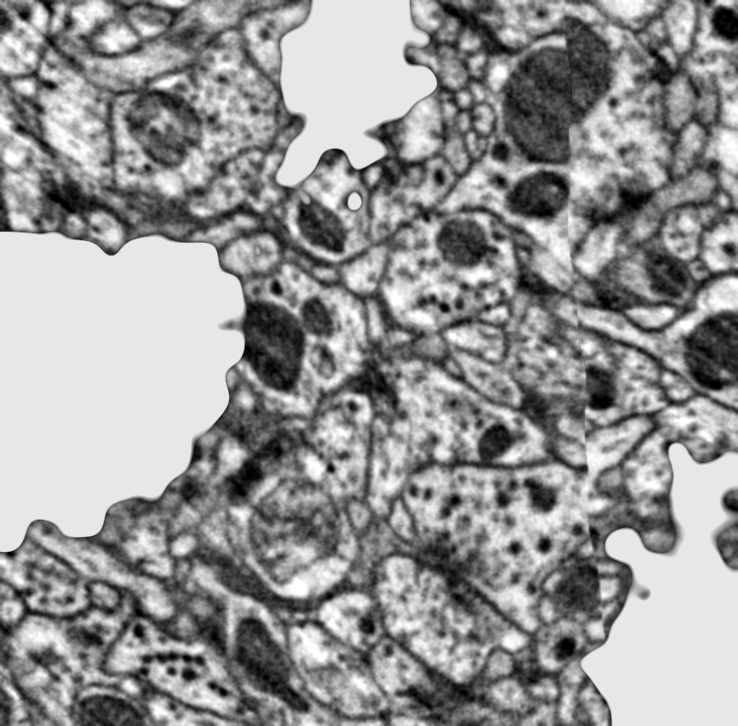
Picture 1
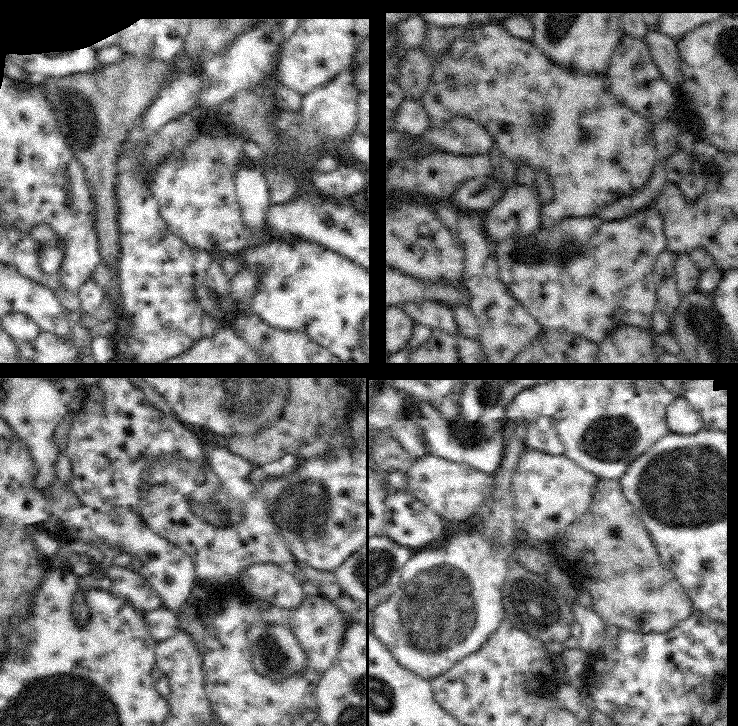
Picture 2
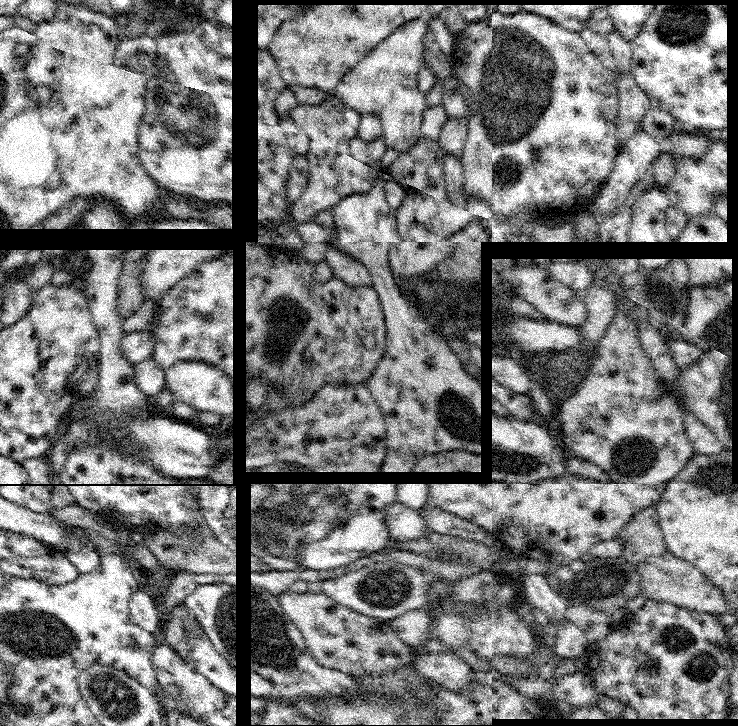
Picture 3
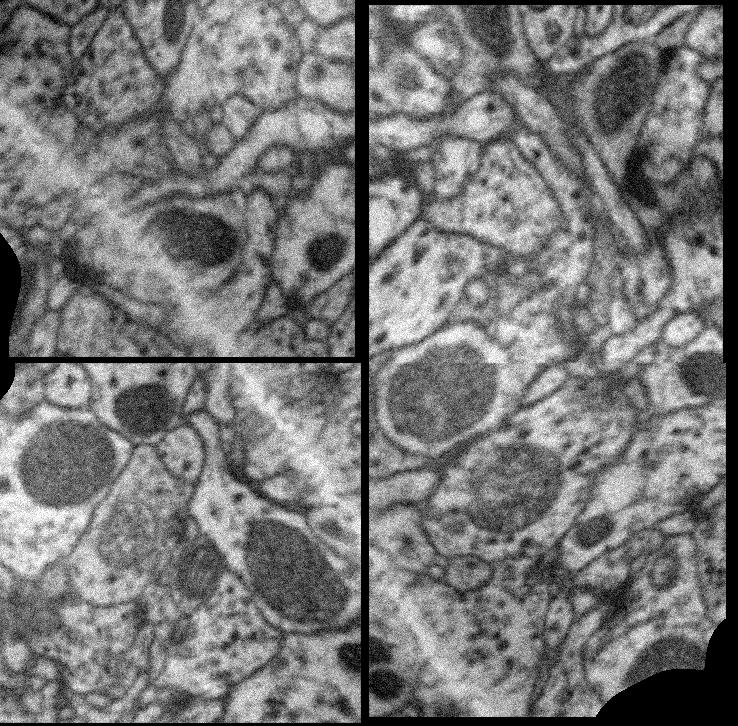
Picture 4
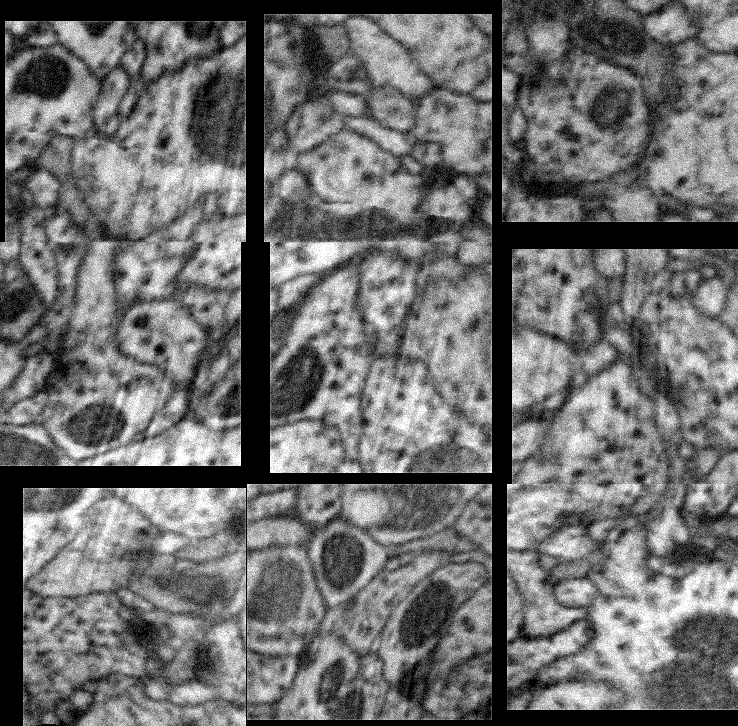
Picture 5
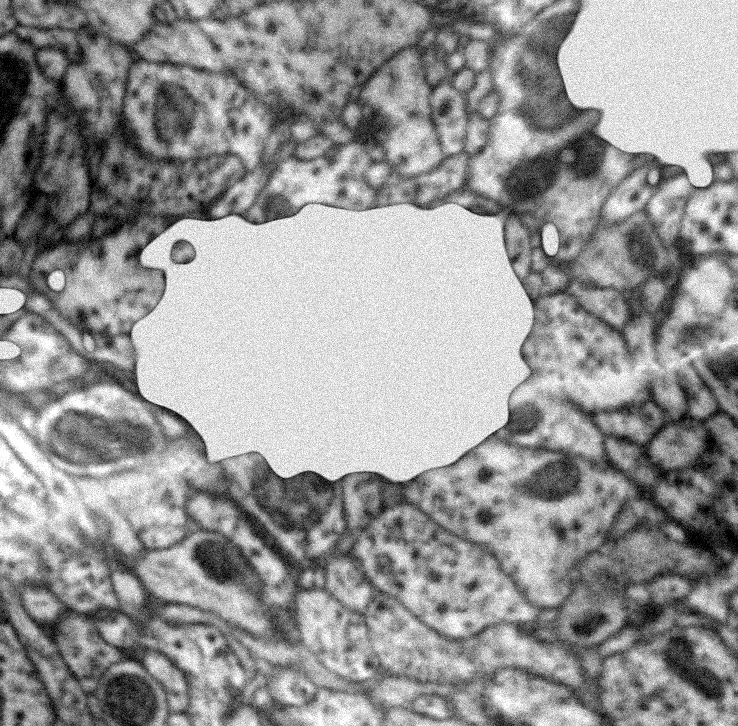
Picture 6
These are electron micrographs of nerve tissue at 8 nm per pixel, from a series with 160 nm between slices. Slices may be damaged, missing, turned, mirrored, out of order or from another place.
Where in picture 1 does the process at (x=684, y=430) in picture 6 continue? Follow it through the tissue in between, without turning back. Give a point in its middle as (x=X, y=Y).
(x=508, y=531)

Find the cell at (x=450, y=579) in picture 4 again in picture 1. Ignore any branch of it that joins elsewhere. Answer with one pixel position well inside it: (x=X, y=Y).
(x=341, y=678)

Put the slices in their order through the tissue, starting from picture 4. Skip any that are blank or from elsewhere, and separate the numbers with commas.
4, 2, 5, 3, 1, 6

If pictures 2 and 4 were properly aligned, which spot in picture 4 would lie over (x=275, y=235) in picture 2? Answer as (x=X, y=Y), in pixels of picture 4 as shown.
(x=436, y=228)

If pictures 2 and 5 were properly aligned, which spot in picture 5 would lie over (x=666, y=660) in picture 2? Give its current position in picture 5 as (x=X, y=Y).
(x=53, y=622)

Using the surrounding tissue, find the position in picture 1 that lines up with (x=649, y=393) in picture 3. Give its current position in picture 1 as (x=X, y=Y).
(x=619, y=346)

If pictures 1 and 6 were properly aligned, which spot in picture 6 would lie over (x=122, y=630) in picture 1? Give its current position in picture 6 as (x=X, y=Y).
(x=135, y=605)

